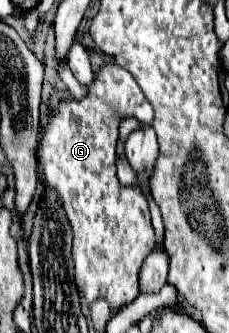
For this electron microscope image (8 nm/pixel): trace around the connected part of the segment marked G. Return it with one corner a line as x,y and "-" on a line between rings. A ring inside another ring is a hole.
106,62
84,98
76,100
70,92
62,94
58,108
48,114
36,150
44,186
56,192
72,226
78,292
88,306
104,300
114,312
138,298
140,266
156,246
146,198
140,190
122,188
116,176
118,126
128,116
150,124
152,106
124,68
116,62

